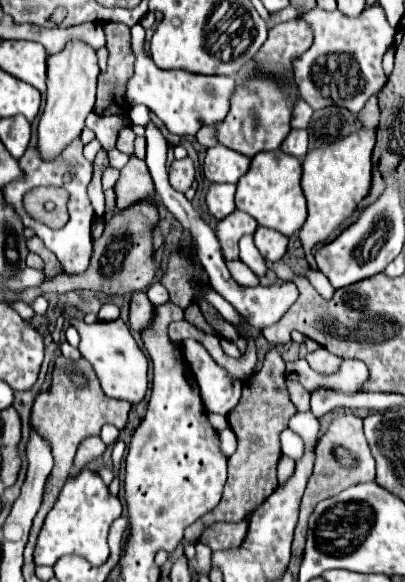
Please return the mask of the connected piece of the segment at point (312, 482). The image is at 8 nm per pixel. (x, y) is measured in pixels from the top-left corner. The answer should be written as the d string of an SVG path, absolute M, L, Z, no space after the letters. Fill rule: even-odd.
M345 414L345 416L341 416L341 424L329 424L327 432L319 438L319 442L315 446L315 466L313 466L313 474L307 482L303 500L301 500L301 512L299 512L299 522L295 528L293 552L297 556L303 554L307 518L313 512L313 508L317 506L317 502L321 502L323 498L335 496L353 484L371 482L371 480L375 480L375 458L371 456L369 444L363 436L363 422L361 422L361 418L357 418L353 414Z

